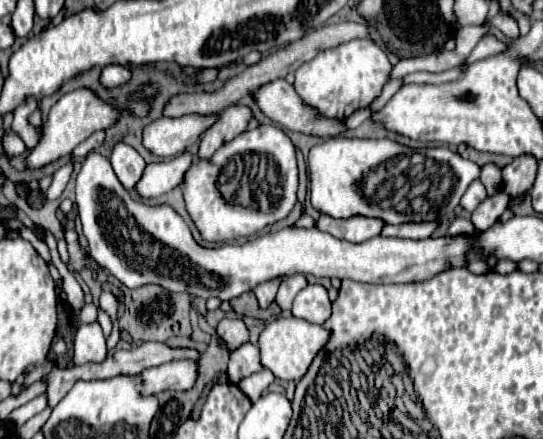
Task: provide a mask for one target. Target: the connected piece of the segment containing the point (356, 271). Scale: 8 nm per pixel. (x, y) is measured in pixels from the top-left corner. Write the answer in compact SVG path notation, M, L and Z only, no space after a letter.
M89 152L77 174L77 208L89 256L123 286L139 288L159 284L171 292L187 292L201 298L217 296L219 300L231 300L265 280L297 272L351 278L369 284L427 280L449 266L465 266L465 256L471 246L465 234L419 242L375 236L367 242L353 244L317 228L283 228L241 246L203 248L193 240L187 224L169 204L145 204L127 188L119 186L109 158L99 152Z

